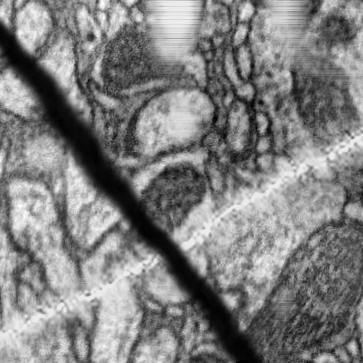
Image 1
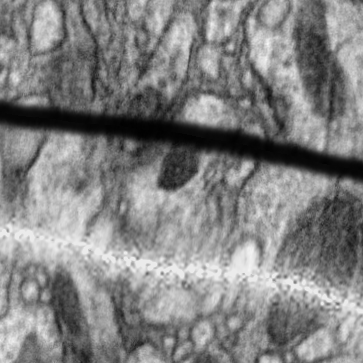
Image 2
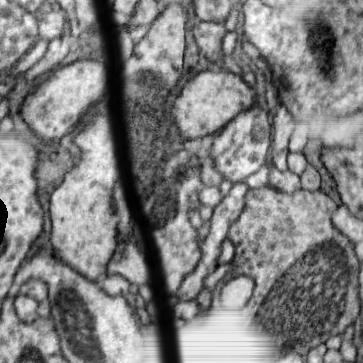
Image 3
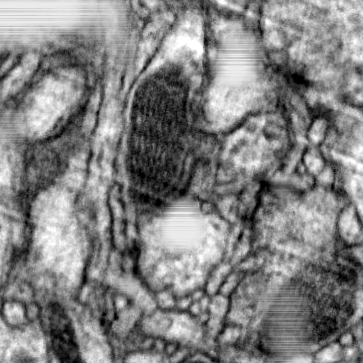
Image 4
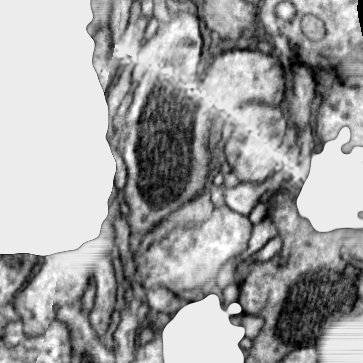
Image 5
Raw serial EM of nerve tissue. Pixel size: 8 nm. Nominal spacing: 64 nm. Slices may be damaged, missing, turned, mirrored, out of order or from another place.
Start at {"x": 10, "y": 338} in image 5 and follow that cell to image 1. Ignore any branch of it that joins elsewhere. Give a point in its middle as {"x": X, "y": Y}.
{"x": 29, "y": 301}

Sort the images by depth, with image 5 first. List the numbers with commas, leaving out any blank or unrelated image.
5, 4, 3, 2, 1

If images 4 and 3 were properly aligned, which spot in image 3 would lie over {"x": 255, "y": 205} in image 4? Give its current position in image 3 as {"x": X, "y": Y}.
{"x": 240, "y": 209}

